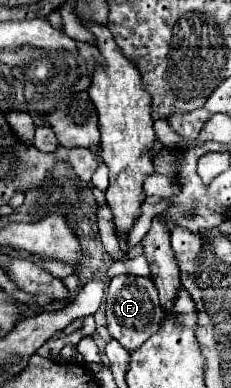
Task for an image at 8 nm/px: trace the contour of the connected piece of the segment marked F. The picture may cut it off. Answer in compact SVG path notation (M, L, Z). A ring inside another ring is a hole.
M114 277L106 289L106 317L110 335L120 341L128 351L138 349L150 335L158 331L164 317L154 281L148 277Z

